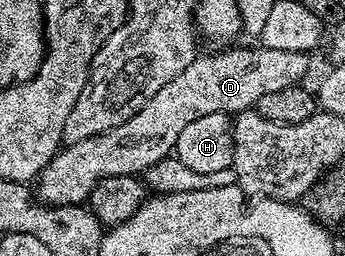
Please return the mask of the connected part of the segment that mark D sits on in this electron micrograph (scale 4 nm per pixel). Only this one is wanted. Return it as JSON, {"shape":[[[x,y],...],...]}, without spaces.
{"shape":[[[256,44],[254,48],[234,47],[223,49],[226,51],[220,54],[197,55],[197,58],[184,68],[178,76],[174,76],[169,84],[160,88],[130,120],[124,121],[118,127],[112,128],[106,133],[99,133],[98,136],[69,143],[58,150],[36,180],[36,185],[40,188],[40,194],[38,190],[39,199],[50,206],[81,205],[91,197],[93,187],[102,179],[116,175],[131,174],[136,176],[148,170],[158,160],[169,157],[176,147],[178,136],[182,134],[183,129],[191,121],[220,111],[232,116],[244,110],[249,110],[255,107],[260,98],[267,93],[299,85],[304,80],[302,78],[308,70],[309,55],[306,52],[288,52],[286,49],[278,49],[263,44]]]}

